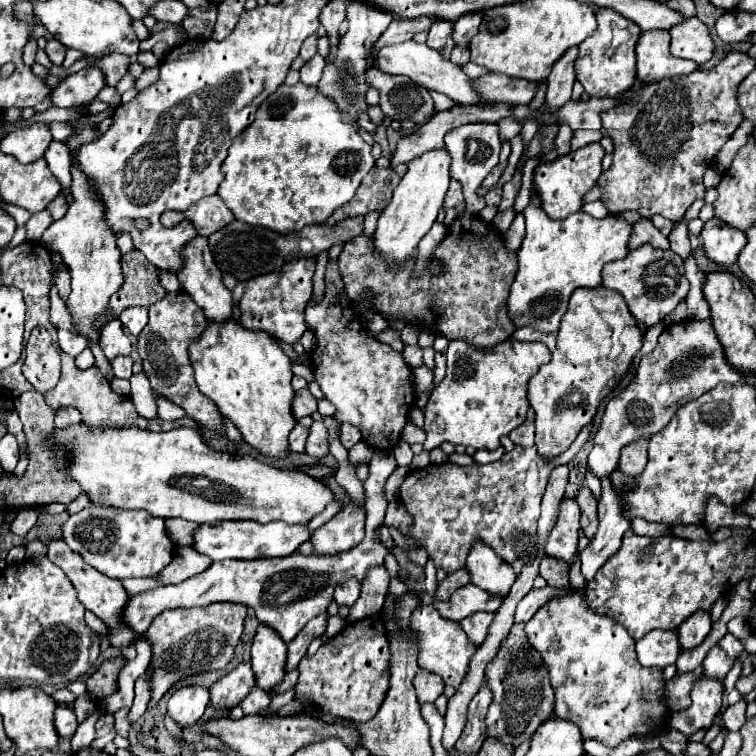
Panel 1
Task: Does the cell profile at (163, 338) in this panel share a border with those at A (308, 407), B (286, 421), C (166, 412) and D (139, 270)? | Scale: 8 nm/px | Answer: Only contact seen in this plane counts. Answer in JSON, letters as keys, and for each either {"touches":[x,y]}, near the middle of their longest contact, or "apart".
{"A":"apart","B":{"touches":[194,376]},"C":{"touches":[171,401]},"D":{"touches":[157,302]}}

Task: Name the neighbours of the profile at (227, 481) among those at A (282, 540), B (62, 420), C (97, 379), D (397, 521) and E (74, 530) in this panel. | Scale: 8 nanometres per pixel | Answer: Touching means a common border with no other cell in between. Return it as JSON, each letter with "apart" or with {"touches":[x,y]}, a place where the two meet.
{"A":{"touches":[254,521]},"B":{"touches":[68,425]},"C":{"touches":[135,425]},"D":"apart","E":{"touches":[128,509]}}

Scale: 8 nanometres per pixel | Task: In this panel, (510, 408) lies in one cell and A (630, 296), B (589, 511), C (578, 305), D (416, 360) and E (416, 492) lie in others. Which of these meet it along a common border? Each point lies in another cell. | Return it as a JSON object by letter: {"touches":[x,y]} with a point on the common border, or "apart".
{"A":"apart","B":"apart","C":{"touches":[532,377]},"D":"apart","E":{"touches":[420,467]}}

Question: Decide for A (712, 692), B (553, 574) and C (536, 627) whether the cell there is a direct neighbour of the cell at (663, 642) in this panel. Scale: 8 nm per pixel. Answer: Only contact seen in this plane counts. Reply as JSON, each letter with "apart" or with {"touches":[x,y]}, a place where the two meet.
{"A":"apart","B":"apart","C":{"touches":[641,663]}}

